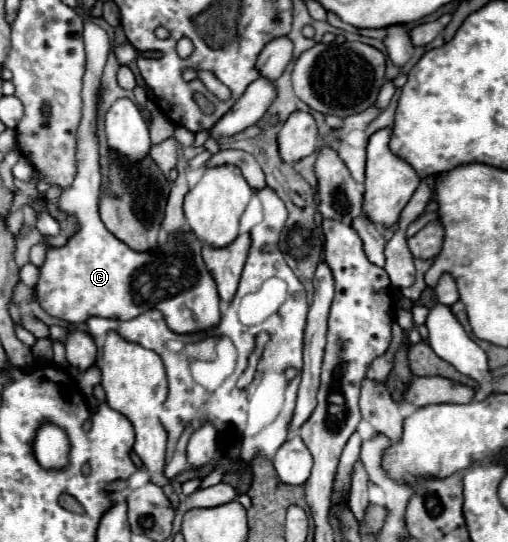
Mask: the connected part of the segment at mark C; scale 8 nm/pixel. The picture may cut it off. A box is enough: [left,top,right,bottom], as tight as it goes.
[33,21,219,333]

